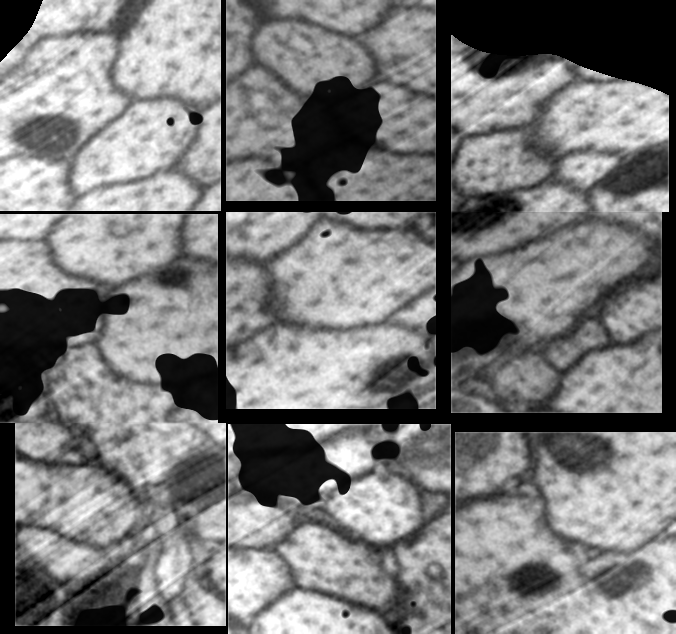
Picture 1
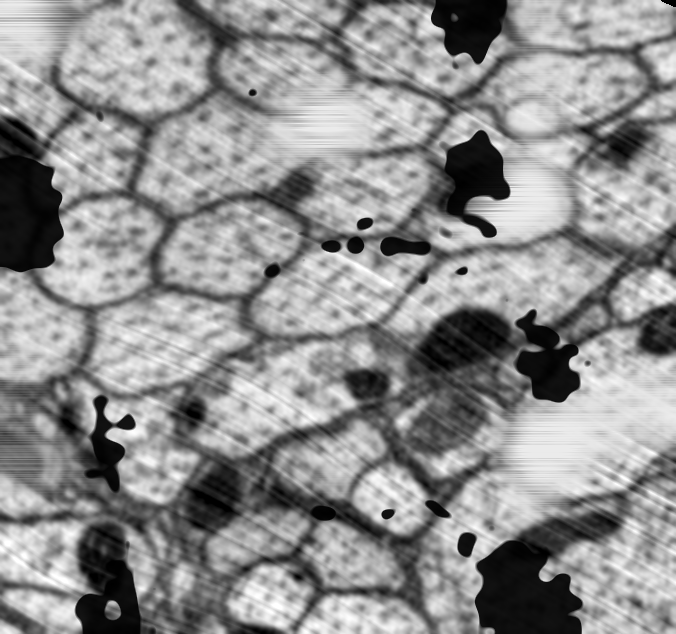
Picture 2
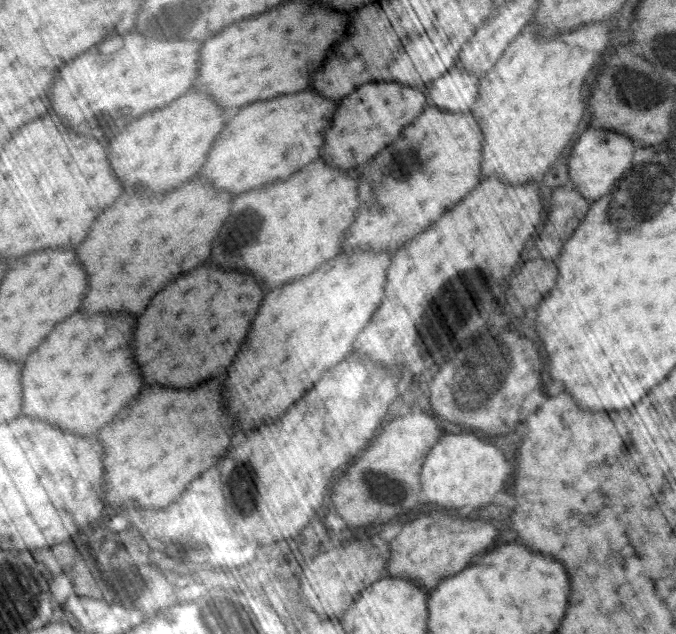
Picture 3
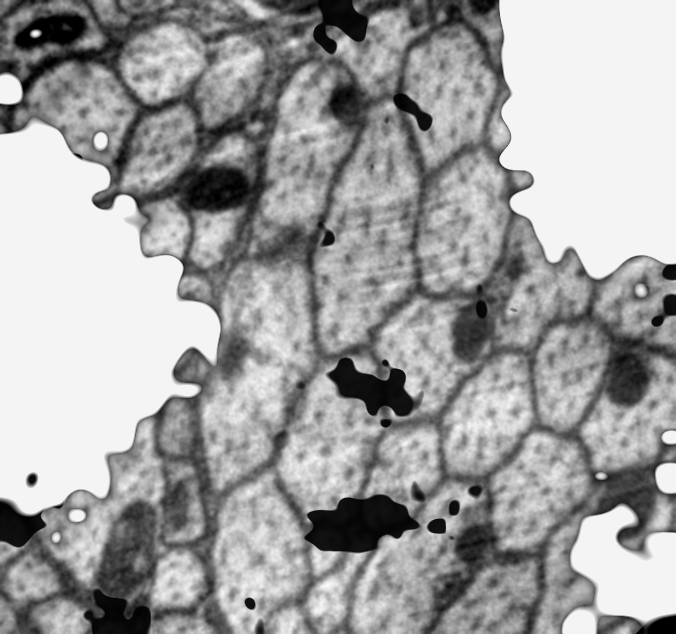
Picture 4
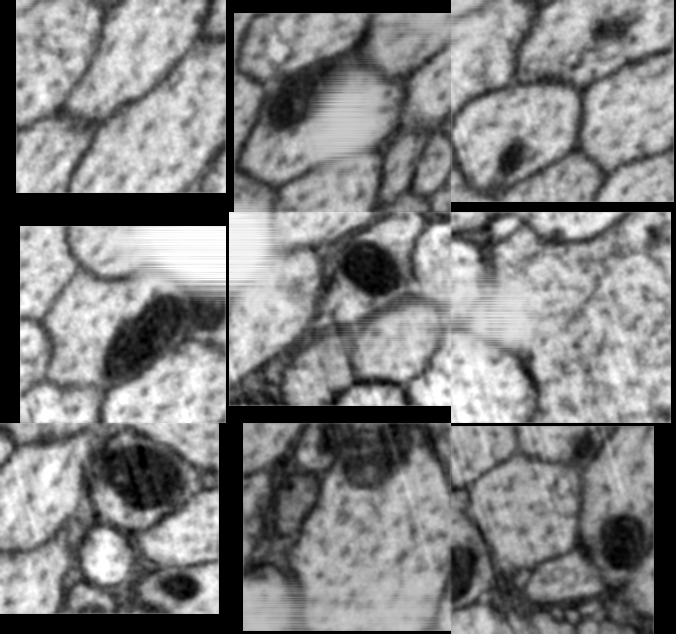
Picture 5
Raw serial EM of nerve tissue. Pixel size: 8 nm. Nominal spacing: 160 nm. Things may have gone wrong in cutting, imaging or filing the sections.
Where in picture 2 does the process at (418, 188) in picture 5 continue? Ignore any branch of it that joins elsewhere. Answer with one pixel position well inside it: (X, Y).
(559, 154)

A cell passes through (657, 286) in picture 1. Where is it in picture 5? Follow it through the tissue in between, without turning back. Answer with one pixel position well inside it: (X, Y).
(105, 557)

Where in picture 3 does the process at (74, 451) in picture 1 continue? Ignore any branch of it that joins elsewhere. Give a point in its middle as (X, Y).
(108, 620)

